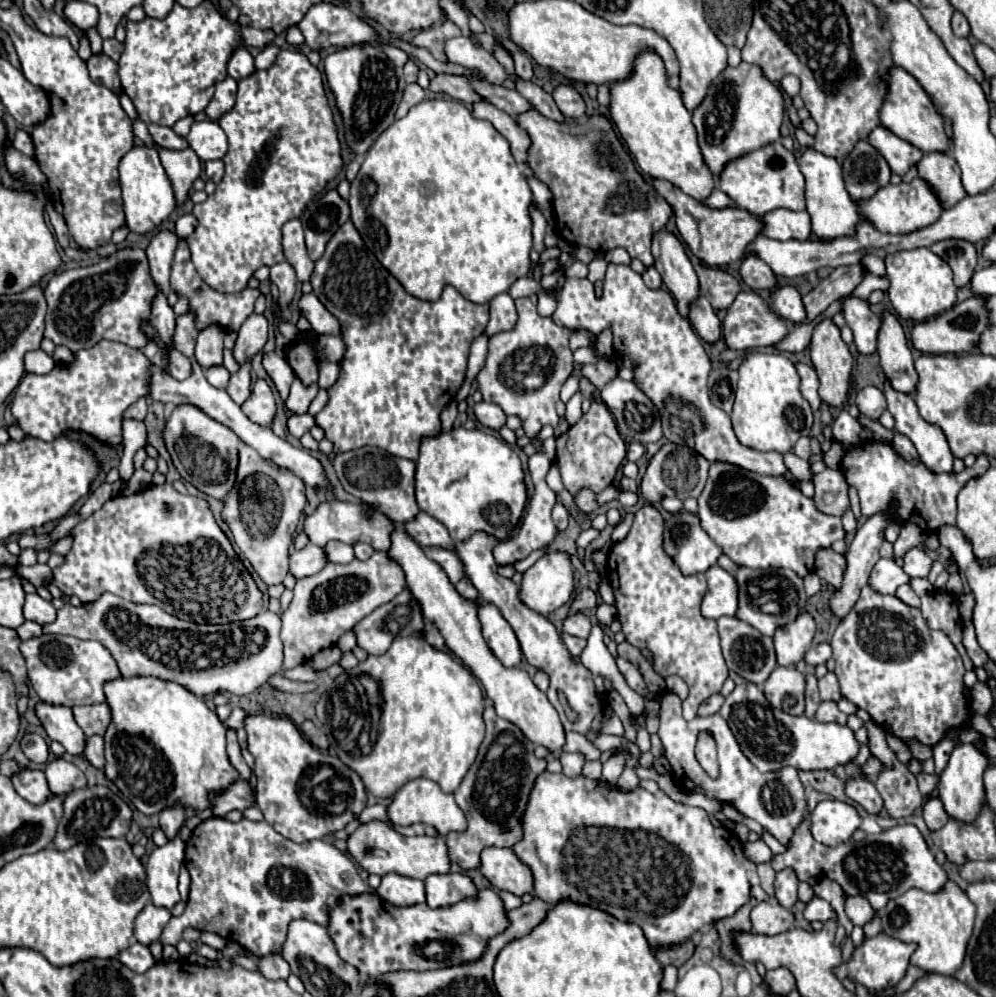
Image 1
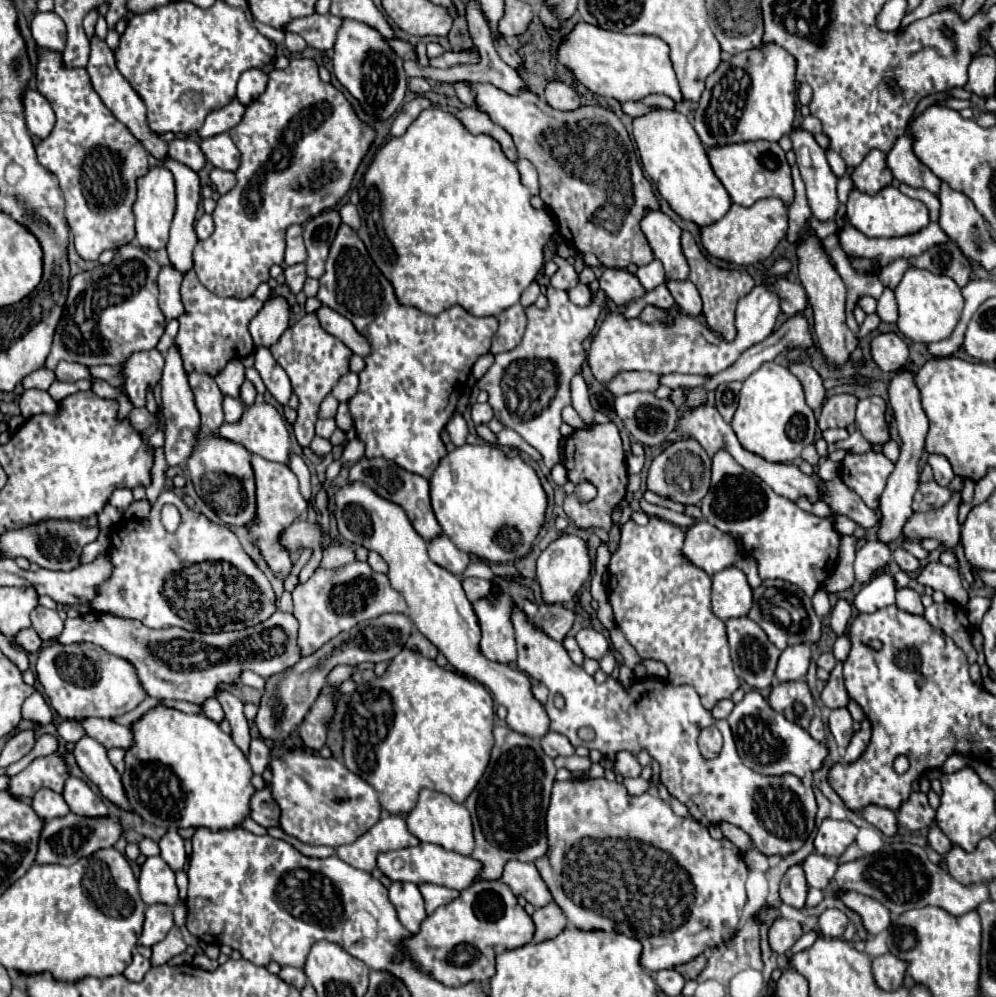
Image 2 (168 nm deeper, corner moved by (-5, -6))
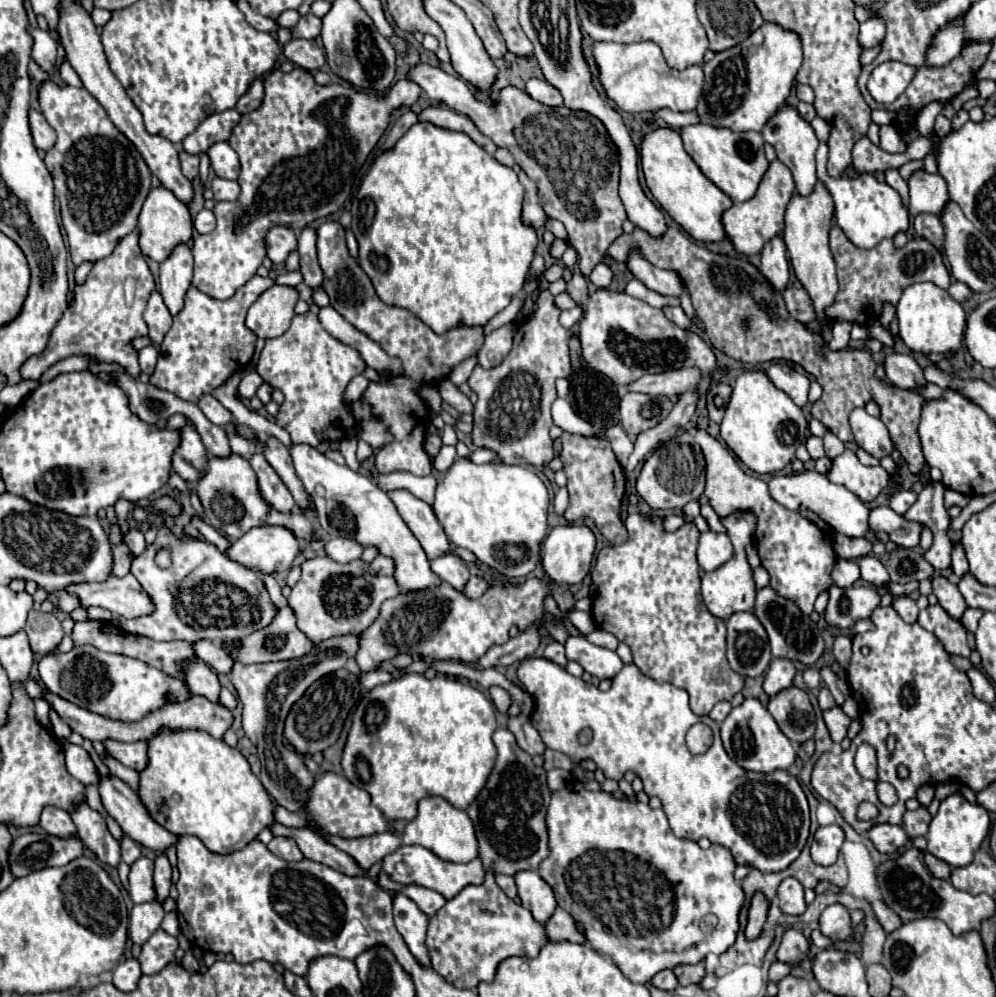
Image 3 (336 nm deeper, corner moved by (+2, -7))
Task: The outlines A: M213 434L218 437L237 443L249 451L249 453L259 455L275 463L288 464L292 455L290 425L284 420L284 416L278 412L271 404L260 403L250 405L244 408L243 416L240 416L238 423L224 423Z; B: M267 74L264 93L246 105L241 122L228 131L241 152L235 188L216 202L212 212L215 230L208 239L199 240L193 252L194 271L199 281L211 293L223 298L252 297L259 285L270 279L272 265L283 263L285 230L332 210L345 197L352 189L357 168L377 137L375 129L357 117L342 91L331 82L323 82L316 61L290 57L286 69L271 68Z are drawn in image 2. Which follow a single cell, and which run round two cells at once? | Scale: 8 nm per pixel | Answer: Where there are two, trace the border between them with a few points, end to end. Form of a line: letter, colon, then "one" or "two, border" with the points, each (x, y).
A: one
B: one

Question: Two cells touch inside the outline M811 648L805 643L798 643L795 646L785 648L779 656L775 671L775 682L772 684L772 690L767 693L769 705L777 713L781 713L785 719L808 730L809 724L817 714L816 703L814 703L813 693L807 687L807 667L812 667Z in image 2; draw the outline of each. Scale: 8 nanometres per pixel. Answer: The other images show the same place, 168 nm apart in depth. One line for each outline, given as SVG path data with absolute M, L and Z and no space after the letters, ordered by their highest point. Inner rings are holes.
M805 643L785 648L779 656L775 671L775 681L786 683L807 679L807 667L812 667L811 648Z
M807 679L787 681L786 683L774 682L772 690L767 693L769 705L785 719L808 730L809 724L817 714L813 693L807 687Z

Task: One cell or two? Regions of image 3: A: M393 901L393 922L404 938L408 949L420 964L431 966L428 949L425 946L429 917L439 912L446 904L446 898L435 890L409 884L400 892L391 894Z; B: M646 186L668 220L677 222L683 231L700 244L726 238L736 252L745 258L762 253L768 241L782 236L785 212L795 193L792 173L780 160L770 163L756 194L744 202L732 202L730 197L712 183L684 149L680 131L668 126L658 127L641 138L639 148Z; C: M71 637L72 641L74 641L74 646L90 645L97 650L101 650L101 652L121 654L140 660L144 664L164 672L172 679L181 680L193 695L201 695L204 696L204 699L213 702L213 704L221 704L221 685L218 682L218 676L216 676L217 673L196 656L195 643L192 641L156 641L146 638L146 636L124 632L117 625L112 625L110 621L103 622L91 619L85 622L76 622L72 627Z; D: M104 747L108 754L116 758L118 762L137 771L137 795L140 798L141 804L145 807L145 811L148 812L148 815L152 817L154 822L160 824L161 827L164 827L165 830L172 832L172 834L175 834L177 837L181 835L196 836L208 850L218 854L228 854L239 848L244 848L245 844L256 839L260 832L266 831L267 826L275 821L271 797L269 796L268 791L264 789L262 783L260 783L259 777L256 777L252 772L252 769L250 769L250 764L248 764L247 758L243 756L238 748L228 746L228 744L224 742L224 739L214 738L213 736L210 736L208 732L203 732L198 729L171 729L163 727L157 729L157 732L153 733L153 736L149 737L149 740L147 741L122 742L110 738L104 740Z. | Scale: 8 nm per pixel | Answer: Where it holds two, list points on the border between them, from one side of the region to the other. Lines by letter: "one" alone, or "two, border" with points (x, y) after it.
A: two, border (401, 891), (415, 904), (429, 916)
B: two, border (733, 203), (721, 214), (721, 224), (725, 237)
C: two, border (197, 657), (180, 665), (185, 673), (186, 683)
D: two, border (147, 741), (146, 762), (137, 771)

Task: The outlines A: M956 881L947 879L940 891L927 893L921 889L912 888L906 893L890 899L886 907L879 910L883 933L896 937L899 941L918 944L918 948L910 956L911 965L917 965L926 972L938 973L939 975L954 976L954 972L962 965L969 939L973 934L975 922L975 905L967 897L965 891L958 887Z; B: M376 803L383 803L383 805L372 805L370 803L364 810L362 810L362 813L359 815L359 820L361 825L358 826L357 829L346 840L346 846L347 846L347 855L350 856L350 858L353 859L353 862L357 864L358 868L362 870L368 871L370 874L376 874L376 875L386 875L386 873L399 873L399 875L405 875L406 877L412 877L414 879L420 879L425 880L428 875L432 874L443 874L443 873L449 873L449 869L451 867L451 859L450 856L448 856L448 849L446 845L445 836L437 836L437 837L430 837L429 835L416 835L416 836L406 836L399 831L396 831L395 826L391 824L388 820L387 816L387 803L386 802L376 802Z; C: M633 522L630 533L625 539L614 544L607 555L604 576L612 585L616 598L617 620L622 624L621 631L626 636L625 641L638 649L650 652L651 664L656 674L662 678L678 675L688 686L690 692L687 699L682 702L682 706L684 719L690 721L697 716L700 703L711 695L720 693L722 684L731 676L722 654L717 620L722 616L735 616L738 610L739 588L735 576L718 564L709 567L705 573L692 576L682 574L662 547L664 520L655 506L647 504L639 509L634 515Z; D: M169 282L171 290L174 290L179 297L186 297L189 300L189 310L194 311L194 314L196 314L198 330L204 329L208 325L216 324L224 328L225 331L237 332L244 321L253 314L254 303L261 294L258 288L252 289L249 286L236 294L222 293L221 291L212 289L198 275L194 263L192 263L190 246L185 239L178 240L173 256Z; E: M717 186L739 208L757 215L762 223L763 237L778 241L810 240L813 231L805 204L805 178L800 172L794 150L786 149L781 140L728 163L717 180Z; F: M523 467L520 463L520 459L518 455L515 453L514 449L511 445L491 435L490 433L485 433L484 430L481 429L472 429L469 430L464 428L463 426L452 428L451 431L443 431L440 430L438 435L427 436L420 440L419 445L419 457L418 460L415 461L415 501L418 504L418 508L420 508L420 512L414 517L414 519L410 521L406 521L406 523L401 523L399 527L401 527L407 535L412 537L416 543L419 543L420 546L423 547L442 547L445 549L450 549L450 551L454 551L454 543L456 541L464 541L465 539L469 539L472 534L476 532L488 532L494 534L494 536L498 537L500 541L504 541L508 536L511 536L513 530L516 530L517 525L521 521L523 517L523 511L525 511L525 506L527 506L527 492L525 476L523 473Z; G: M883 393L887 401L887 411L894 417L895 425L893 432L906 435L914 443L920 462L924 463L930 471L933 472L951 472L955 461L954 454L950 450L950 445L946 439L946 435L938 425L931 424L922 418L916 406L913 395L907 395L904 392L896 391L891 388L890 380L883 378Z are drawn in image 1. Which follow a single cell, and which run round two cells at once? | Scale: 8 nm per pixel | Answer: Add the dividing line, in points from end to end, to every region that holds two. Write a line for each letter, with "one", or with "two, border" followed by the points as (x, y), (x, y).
A: one
B: two, border (388, 821), (373, 819), (361, 824)
C: two, border (705, 573), (706, 591), (700, 603), (700, 612), (704, 616), (716, 620)
D: one
E: two, border (805, 210), (797, 211), (781, 207), (774, 208), (757, 216)
F: two, border (420, 510), (434, 516), (445, 527), (454, 542)
G: one

